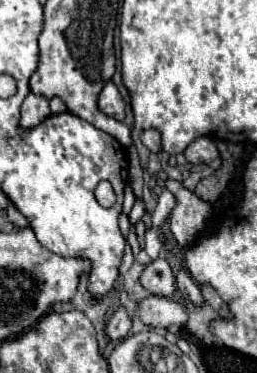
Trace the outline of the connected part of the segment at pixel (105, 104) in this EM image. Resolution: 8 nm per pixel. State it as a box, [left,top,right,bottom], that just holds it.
[99,82,125,120]

